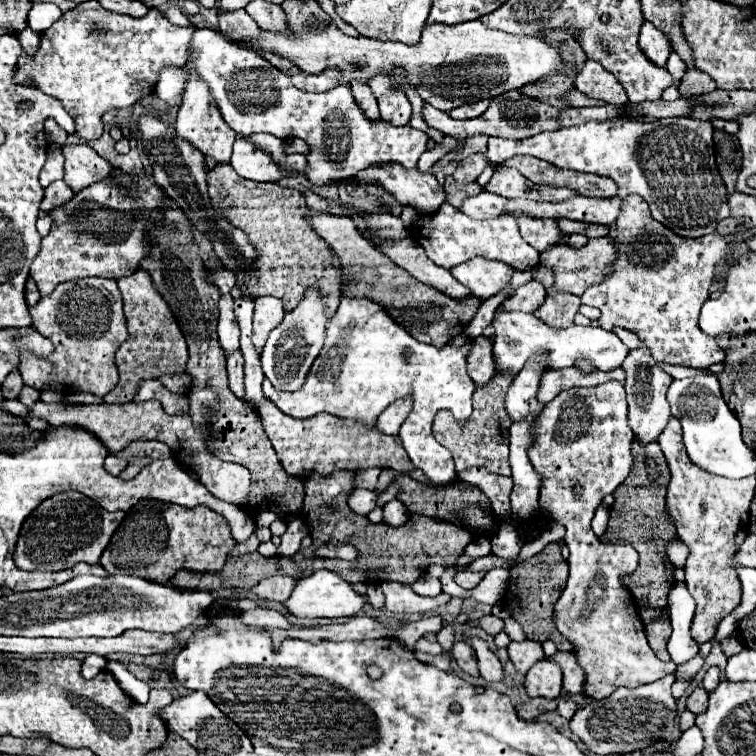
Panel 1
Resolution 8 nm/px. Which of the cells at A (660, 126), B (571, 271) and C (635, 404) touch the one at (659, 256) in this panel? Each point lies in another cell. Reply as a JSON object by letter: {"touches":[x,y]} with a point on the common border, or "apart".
{"A":{"touches":[664,223]},"B":{"touches":[604,275]},"C":{"touches":[649,349]}}

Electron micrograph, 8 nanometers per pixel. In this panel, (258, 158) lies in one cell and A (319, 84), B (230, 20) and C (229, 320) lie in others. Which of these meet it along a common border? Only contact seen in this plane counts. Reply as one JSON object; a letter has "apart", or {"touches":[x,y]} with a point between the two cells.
{"A":"apart","B":"apart","C":"apart"}

